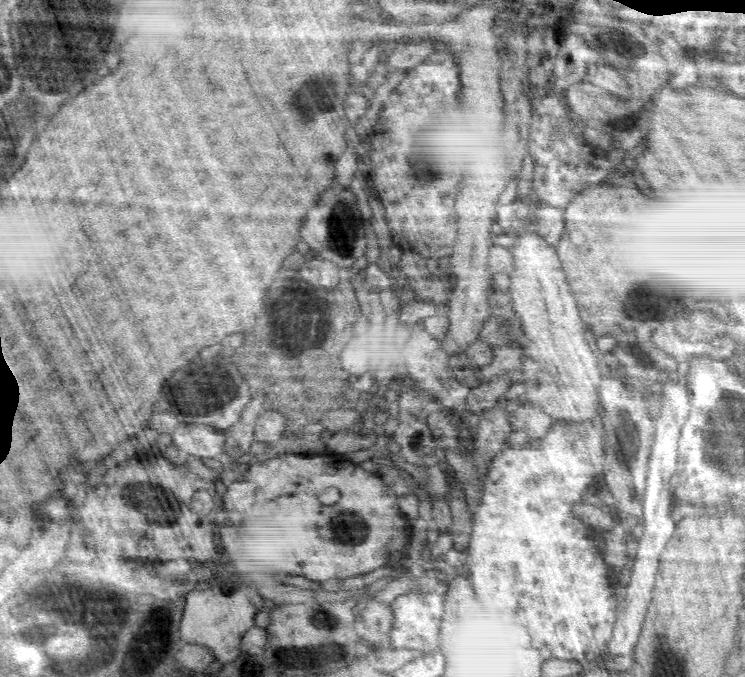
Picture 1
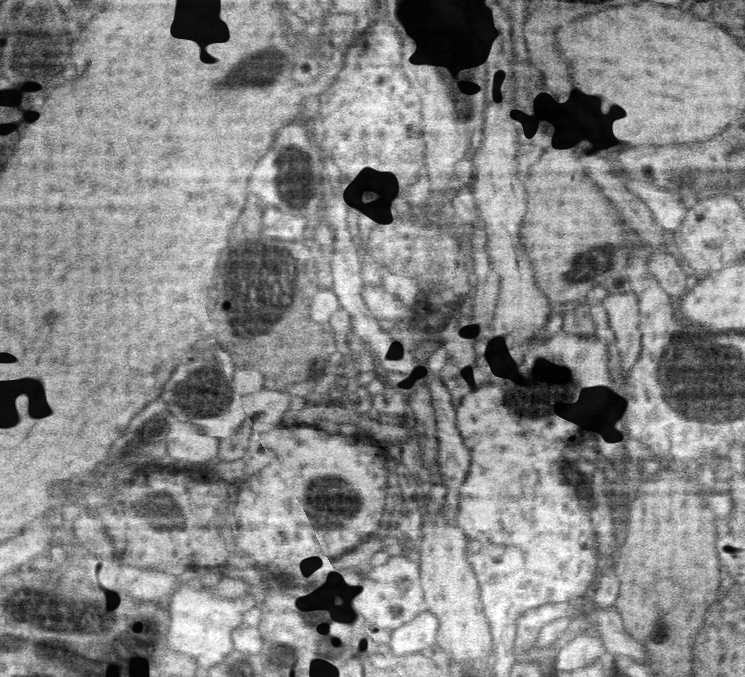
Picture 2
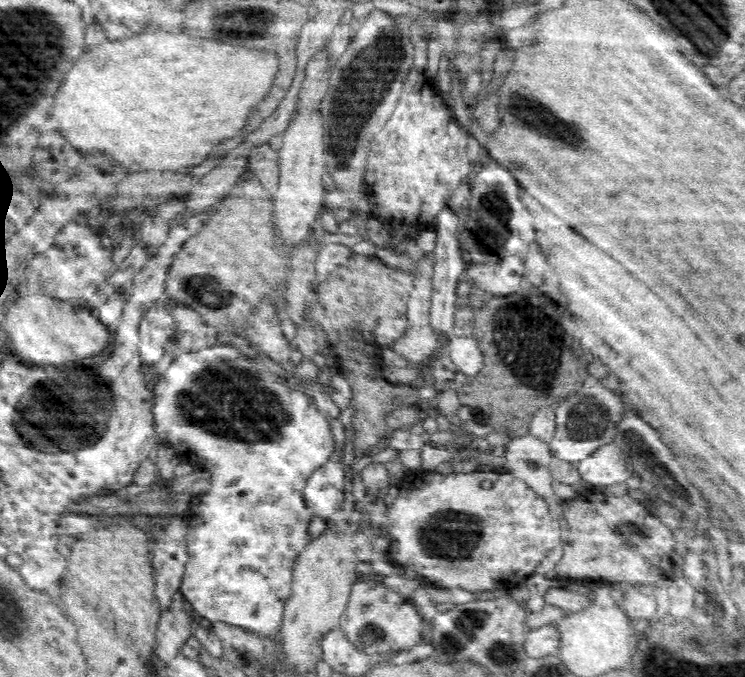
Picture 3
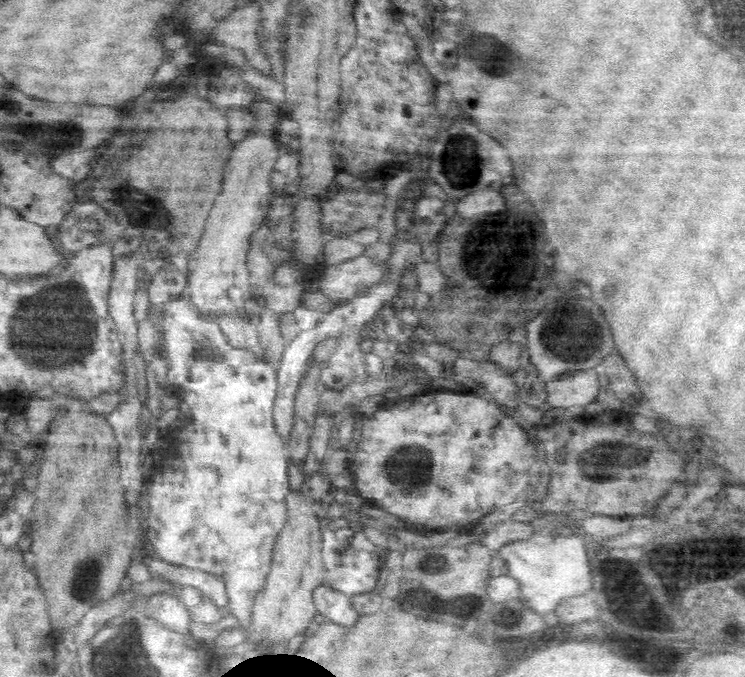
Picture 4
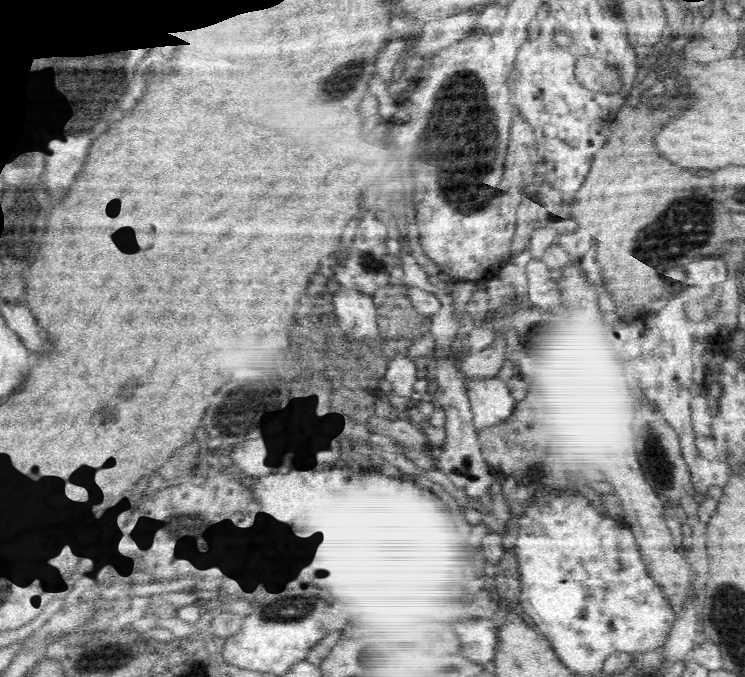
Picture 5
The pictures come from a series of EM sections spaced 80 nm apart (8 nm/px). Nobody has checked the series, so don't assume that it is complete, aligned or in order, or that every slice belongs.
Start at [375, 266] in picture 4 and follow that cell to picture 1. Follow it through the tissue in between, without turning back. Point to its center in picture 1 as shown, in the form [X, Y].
[429, 366]

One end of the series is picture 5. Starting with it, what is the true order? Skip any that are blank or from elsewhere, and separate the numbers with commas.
5, 1, 4, 2, 3

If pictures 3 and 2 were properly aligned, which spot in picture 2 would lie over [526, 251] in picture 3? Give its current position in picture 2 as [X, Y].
[254, 199]

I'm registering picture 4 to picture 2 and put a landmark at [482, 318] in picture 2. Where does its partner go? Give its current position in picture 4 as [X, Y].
[257, 279]

